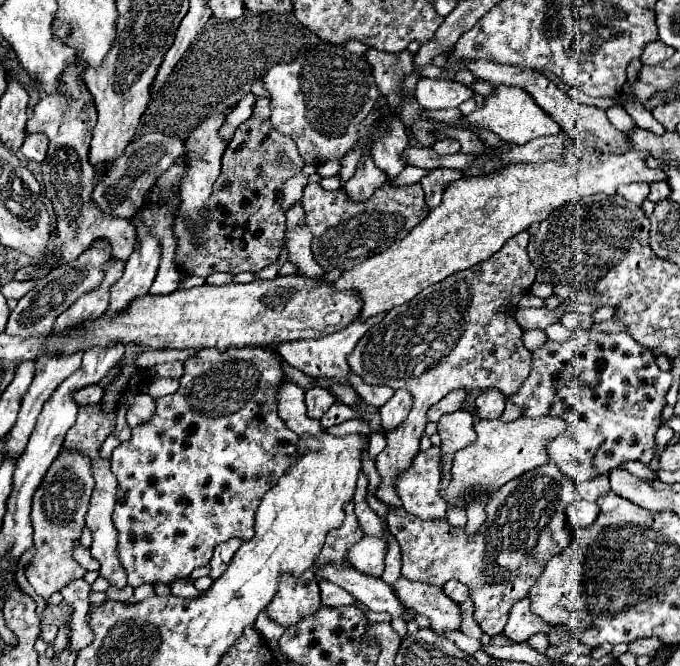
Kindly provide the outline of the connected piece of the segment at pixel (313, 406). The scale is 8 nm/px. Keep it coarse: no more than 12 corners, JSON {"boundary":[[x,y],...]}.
{"boundary":[[320,386],[306,390],[306,414],[320,420],[334,402]]}

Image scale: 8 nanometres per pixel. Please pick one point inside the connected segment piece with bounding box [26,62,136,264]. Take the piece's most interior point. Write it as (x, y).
(67, 119)

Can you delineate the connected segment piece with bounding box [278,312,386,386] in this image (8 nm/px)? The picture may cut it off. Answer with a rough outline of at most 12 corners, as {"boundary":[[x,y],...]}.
{"boundary":[[384,314],[354,320],[320,340],[278,346],[278,354],[314,378],[350,386],[348,354]]}

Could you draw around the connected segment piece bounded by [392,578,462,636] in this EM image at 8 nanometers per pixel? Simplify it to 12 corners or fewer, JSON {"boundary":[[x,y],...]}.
{"boundary":[[400,578],[406,608],[438,636],[460,630],[462,610],[440,586]]}

